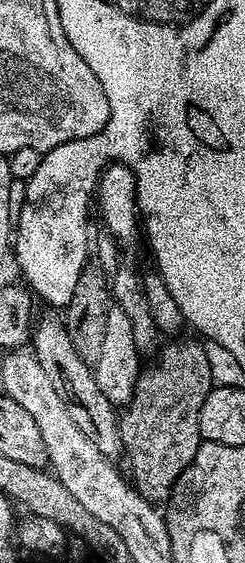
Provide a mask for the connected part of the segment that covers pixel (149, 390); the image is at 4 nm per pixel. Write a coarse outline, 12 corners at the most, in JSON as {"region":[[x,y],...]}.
{"region":[[197,339],[139,371],[118,417],[129,479],[165,502],[203,441]]}

